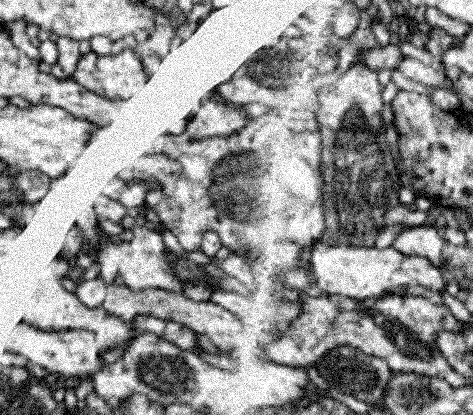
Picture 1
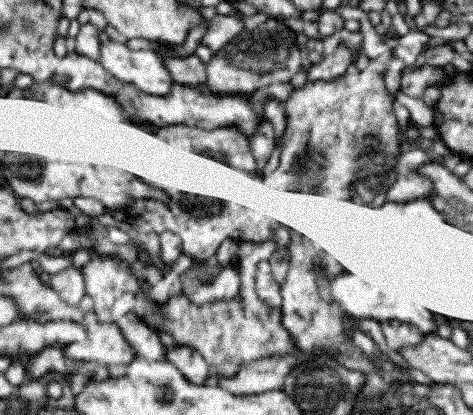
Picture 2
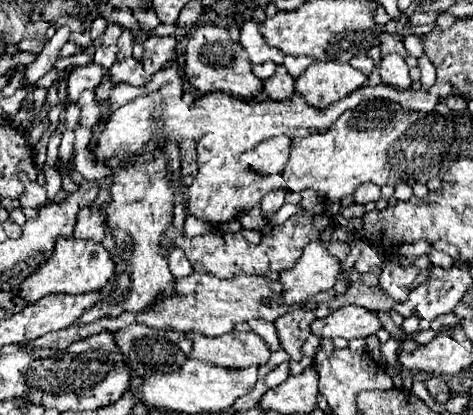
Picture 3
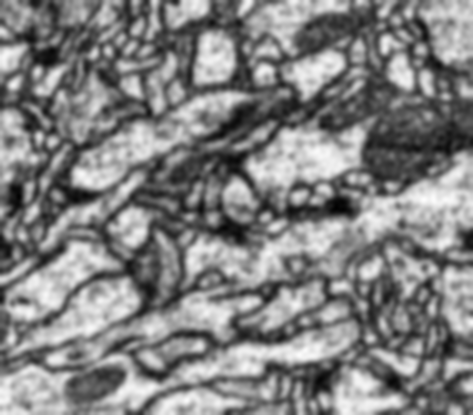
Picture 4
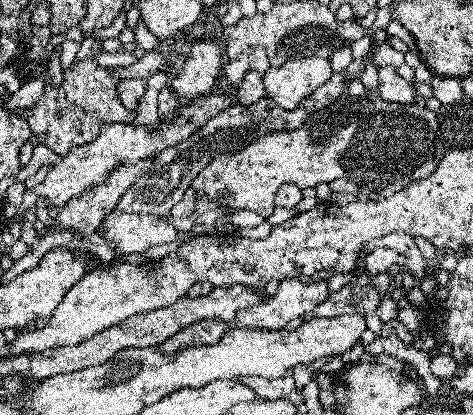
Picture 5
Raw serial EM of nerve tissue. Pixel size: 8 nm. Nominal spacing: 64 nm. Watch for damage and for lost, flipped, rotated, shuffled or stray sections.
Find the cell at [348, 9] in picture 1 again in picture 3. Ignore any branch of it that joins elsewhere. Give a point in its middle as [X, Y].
[156, 52]

